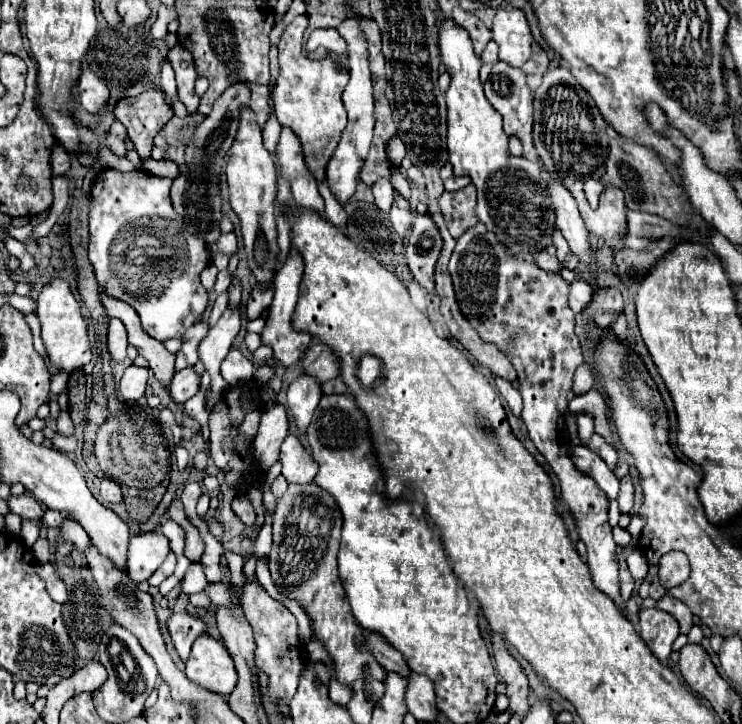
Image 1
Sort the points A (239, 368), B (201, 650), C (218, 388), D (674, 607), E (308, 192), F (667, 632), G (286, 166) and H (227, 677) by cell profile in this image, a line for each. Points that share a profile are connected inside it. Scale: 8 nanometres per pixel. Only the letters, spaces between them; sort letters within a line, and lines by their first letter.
A
B H
C
D
E G
F

